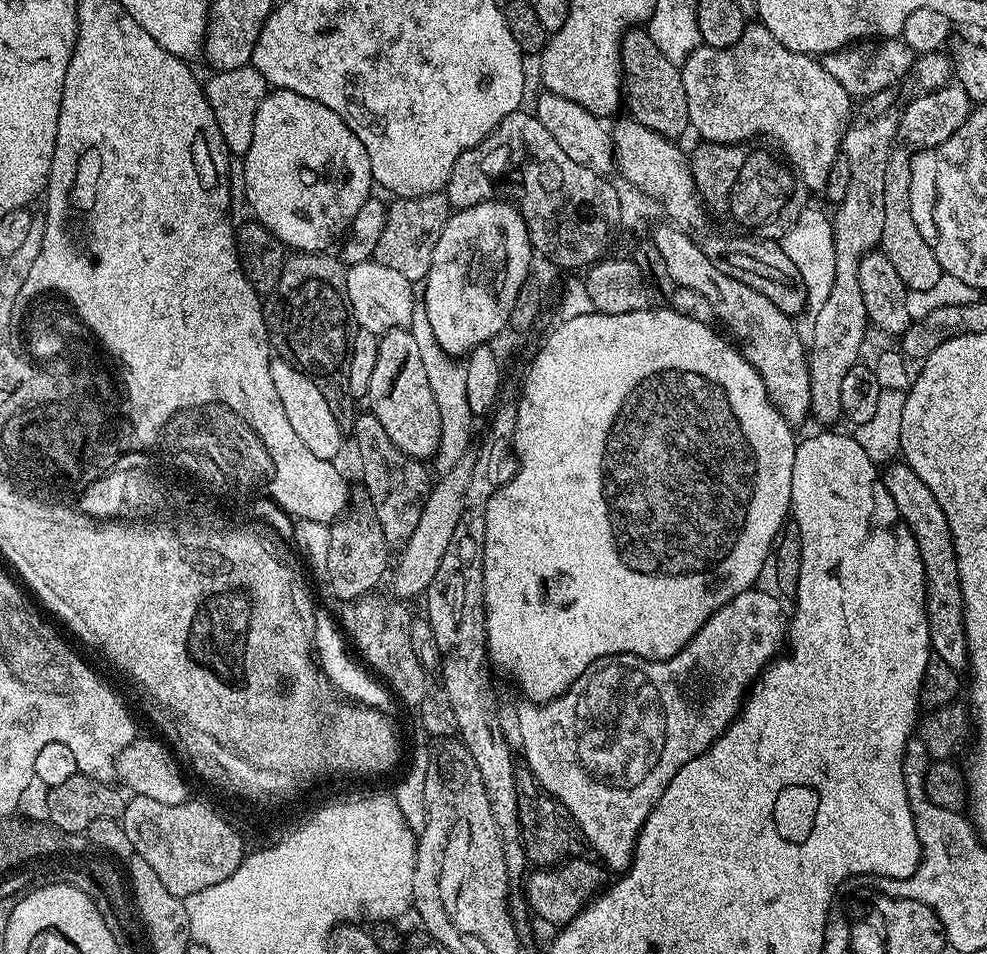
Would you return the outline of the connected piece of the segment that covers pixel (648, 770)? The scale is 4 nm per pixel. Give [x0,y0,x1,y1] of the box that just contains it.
[516,586,789,873]

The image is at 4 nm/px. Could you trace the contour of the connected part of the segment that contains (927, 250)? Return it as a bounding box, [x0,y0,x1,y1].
[879,146,941,290]

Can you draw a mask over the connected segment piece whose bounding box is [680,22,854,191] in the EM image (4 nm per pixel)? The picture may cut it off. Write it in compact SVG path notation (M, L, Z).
M752 22L747 25L742 34L742 38L738 38L738 42L734 42L734 46L726 46L725 48L709 48L701 46L694 49L686 58L686 62L680 68L682 74L682 86L686 86L686 106L688 107L688 122L691 131L700 135L701 141L710 144L729 144L730 141L739 139L741 136L749 136L753 132L768 131L775 133L783 141L787 151L785 156L794 159L795 165L799 165L800 171L804 173L808 184L817 187L823 191L828 187L828 175L832 169L832 164L836 157L841 155L842 141L844 139L844 130L849 123L848 111L854 104L853 97L849 96L847 90L842 86L842 82L838 82L838 78L834 78L834 74L826 74L823 63L819 59L813 58L807 54L798 52L790 52L782 46L782 42L778 42L778 38L774 38L774 34L770 34L770 30L766 30L766 26L759 22Z

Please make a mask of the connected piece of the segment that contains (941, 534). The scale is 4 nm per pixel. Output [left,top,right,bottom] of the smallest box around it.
[882,462,968,673]

